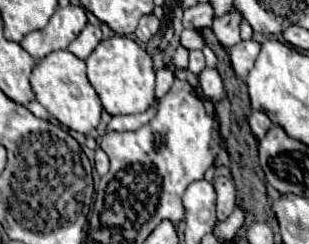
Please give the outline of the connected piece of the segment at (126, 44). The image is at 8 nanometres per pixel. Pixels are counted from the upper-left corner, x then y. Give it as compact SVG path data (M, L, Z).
M112 36L108 40L102 40L96 50L86 58L88 66L88 80L94 86L96 94L102 100L102 106L108 114L138 114L148 110L154 102L154 82L156 72L150 54L136 44L132 38L126 36Z

